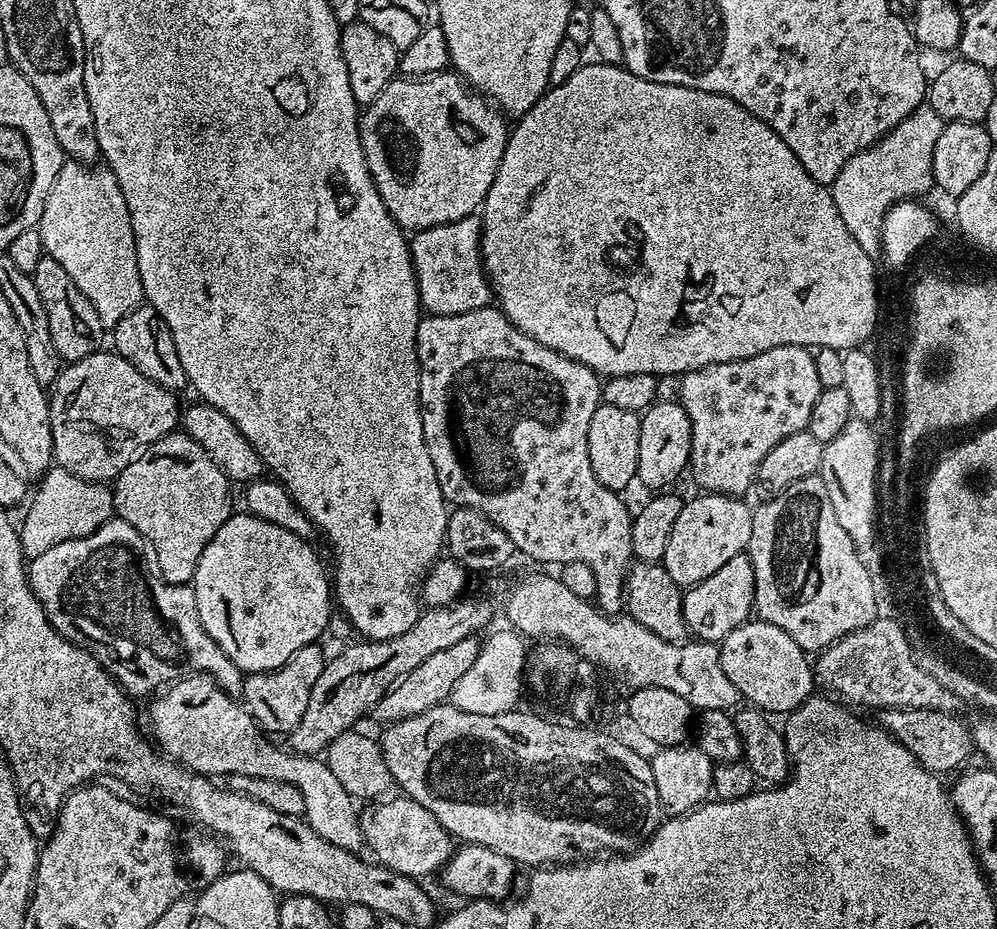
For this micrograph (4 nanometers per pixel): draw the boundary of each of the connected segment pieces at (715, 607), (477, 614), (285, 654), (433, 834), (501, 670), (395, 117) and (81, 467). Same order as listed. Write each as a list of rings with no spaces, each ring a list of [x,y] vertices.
[[[747,554],[730,558],[722,570],[714,570],[710,578],[693,584],[683,593],[684,627],[700,642],[719,642],[738,626],[747,624],[754,612],[756,591],[754,590],[754,566]]]
[[[465,594],[453,604],[444,604],[441,608],[428,608],[421,611],[420,617],[398,638],[389,640],[365,639],[364,644],[352,644],[344,648],[336,657],[329,659],[324,665],[322,674],[318,674],[318,682],[314,682],[314,690],[310,690],[310,706],[302,720],[287,733],[286,744],[291,751],[301,756],[316,756],[323,753],[329,744],[344,732],[353,731],[364,715],[371,713],[376,703],[385,696],[414,666],[426,662],[438,650],[446,650],[446,646],[454,646],[468,636],[479,633],[479,628],[489,627],[488,619],[492,616],[492,608],[480,596]]]
[[[247,511],[239,512],[228,517],[226,523],[218,530],[218,534],[214,534],[214,538],[210,538],[206,550],[202,550],[202,558],[198,558],[198,566],[196,573],[192,575],[190,586],[196,595],[198,614],[206,634],[210,634],[210,638],[214,638],[214,642],[228,655],[230,662],[234,662],[234,666],[238,666],[245,674],[273,672],[275,668],[286,663],[291,656],[298,654],[298,650],[302,650],[302,646],[310,646],[321,639],[319,636],[328,628],[328,619],[332,616],[332,608],[334,612],[334,592],[330,587],[329,573],[328,576],[324,573],[324,564],[316,557],[316,552],[312,549],[313,545],[309,541],[298,538],[294,534],[290,534],[290,530],[282,530]]]
[[[405,796],[384,803],[375,801],[373,808],[360,812],[360,829],[364,844],[372,847],[375,859],[403,876],[425,878],[443,869],[456,849],[454,838],[424,806]]]
[[[504,626],[501,632],[489,631],[483,637],[480,653],[474,658],[474,666],[458,678],[452,691],[450,702],[466,714],[502,714],[517,707],[516,699],[520,696],[520,680],[526,676],[525,637],[511,627]]]
[[[455,71],[391,80],[386,90],[382,90],[382,94],[378,94],[378,98],[363,109],[360,141],[374,186],[394,222],[415,234],[430,226],[442,226],[473,215],[483,205],[494,182],[494,174],[498,174],[502,154],[508,145],[510,124],[507,122],[485,97],[469,88]]]
[[[97,350],[86,358],[73,360],[61,367],[58,378],[50,386],[48,413],[50,414],[50,430],[52,431],[52,459],[55,467],[73,472],[97,482],[105,478],[108,459],[112,456],[112,448],[96,432],[76,432],[72,436],[72,424],[93,424],[104,432],[117,432],[128,440],[138,440],[141,445],[152,444],[158,438],[177,431],[182,420],[182,404],[179,404],[177,393],[158,386],[158,382],[150,382],[125,356],[115,350]]]

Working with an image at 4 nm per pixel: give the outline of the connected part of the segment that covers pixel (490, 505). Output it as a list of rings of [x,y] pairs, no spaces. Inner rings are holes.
[[[489,306],[486,308],[475,308],[474,310],[466,310],[460,314],[446,314],[445,316],[430,316],[425,315],[421,319],[418,326],[418,334],[416,335],[416,353],[418,354],[418,362],[420,363],[420,381],[418,382],[418,390],[420,391],[420,413],[422,414],[422,434],[426,438],[426,450],[430,450],[430,462],[434,462],[434,474],[438,474],[438,486],[442,490],[445,501],[449,505],[459,506],[462,508],[476,508],[486,518],[490,518],[490,522],[494,522],[502,530],[506,530],[506,534],[510,538],[513,549],[517,553],[520,552],[524,556],[529,556],[532,560],[537,560],[537,565],[548,566],[544,564],[553,564],[559,566],[566,562],[586,562],[586,566],[590,566],[590,570],[594,574],[594,582],[596,583],[596,594],[594,597],[595,603],[598,605],[601,612],[616,614],[625,607],[626,604],[626,581],[628,578],[628,569],[634,563],[632,547],[630,546],[630,530],[632,529],[633,513],[628,512],[626,505],[620,501],[621,493],[619,491],[602,486],[602,482],[598,482],[598,478],[594,474],[594,466],[590,466],[590,450],[588,449],[588,435],[590,434],[590,418],[594,418],[594,410],[599,408],[602,403],[602,380],[601,377],[593,370],[589,364],[583,364],[577,360],[572,360],[569,356],[563,356],[554,348],[542,346],[542,342],[538,342],[534,338],[530,338],[522,330],[518,330],[518,326],[514,326],[510,322],[510,318],[504,312],[501,312],[499,307]]]

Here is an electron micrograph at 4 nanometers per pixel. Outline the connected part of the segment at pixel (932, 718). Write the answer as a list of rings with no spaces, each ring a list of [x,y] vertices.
[[[885,708],[883,709],[882,716],[884,716],[884,721],[882,721],[883,727],[889,732],[891,736],[896,737],[896,741],[902,746],[906,746],[906,750],[910,750],[910,754],[914,756],[917,762],[925,768],[928,772],[933,774],[945,774],[944,772],[955,773],[960,763],[967,758],[968,755],[973,755],[974,747],[972,742],[972,733],[969,727],[965,724],[963,719],[957,718],[955,715],[949,714],[947,712],[935,712],[934,710],[922,710],[921,708]]]

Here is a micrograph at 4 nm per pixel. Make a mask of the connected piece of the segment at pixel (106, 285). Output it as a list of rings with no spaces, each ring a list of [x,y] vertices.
[[[77,160],[64,163],[54,186],[50,186],[38,227],[46,255],[74,278],[74,286],[90,298],[104,325],[115,326],[145,303],[130,210],[126,210],[126,198],[122,198],[122,190],[107,166],[89,166]]]

